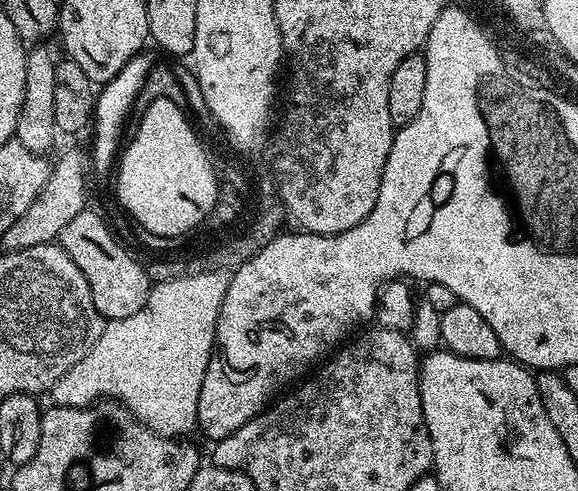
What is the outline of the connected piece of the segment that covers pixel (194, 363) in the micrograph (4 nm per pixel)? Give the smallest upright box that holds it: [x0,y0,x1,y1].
[49,271,231,437]

